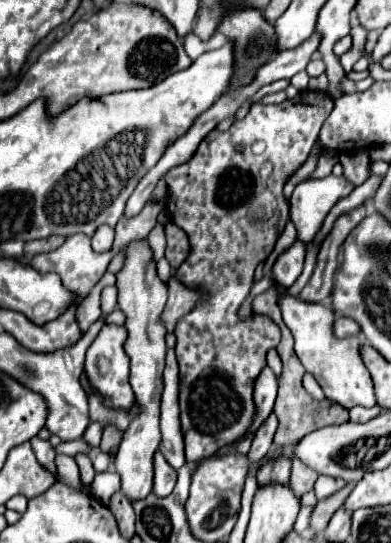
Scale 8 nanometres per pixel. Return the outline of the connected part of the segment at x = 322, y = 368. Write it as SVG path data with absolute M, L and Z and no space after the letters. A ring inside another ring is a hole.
M263 277L261 281L257 281L251 287L249 297L239 310L239 316L248 317L250 315L250 303L254 297L269 291L269 287L277 289L277 303L279 303L279 309L283 313L285 325L291 329L291 333L295 337L295 353L297 353L299 361L303 363L305 371L309 371L317 379L317 383L321 385L325 397L329 401L335 401L335 403L343 405L345 409L351 409L355 405L373 407L375 405L373 381L369 379L369 371L367 371L367 367L363 365L363 361L359 357L361 341L357 337L349 337L349 339L335 339L333 337L331 327L333 327L335 313L329 307L325 307L323 303L303 301L297 295L287 295L287 287L273 281L273 277Z

